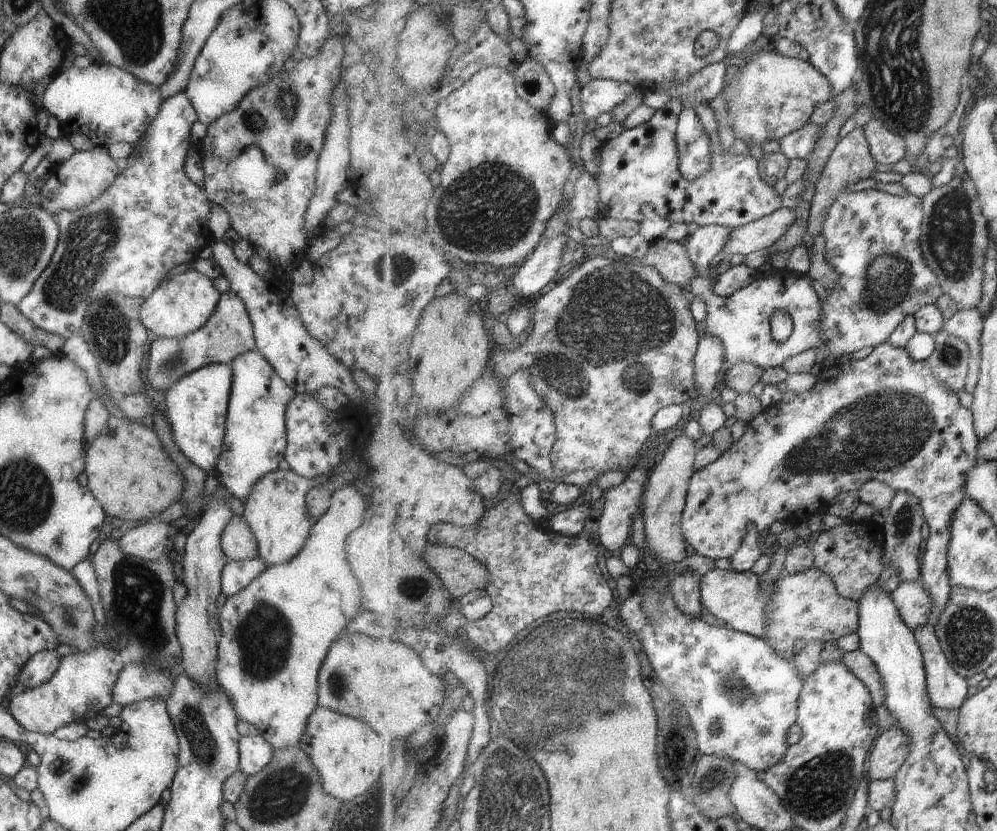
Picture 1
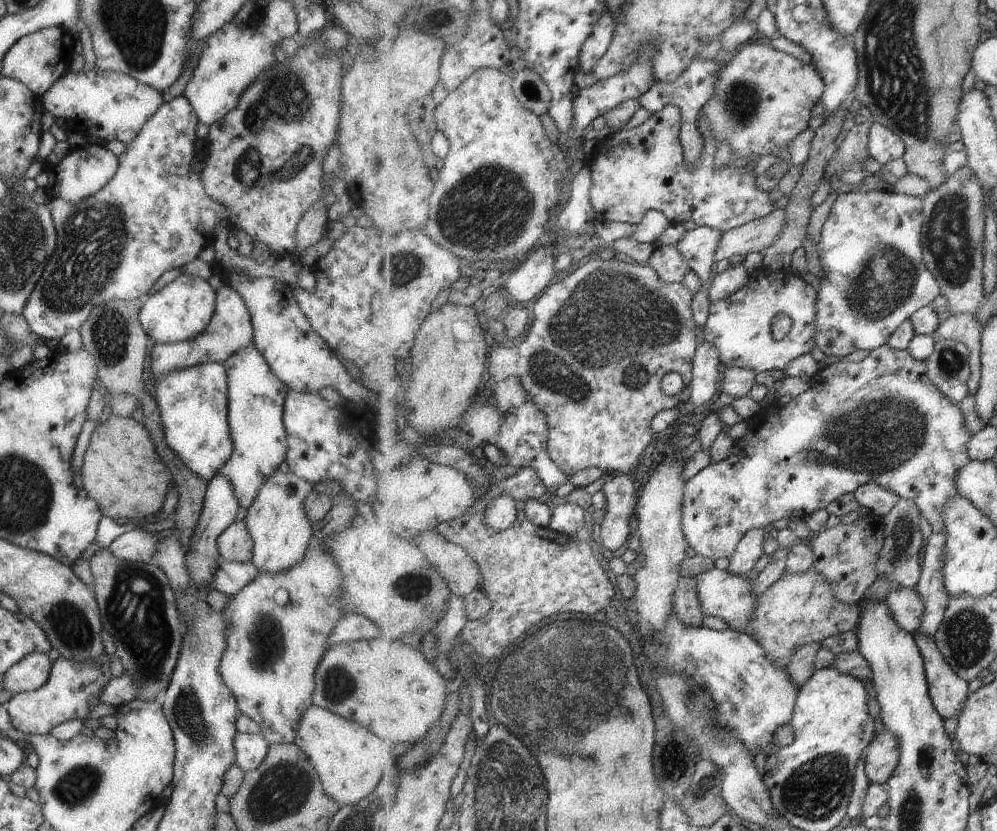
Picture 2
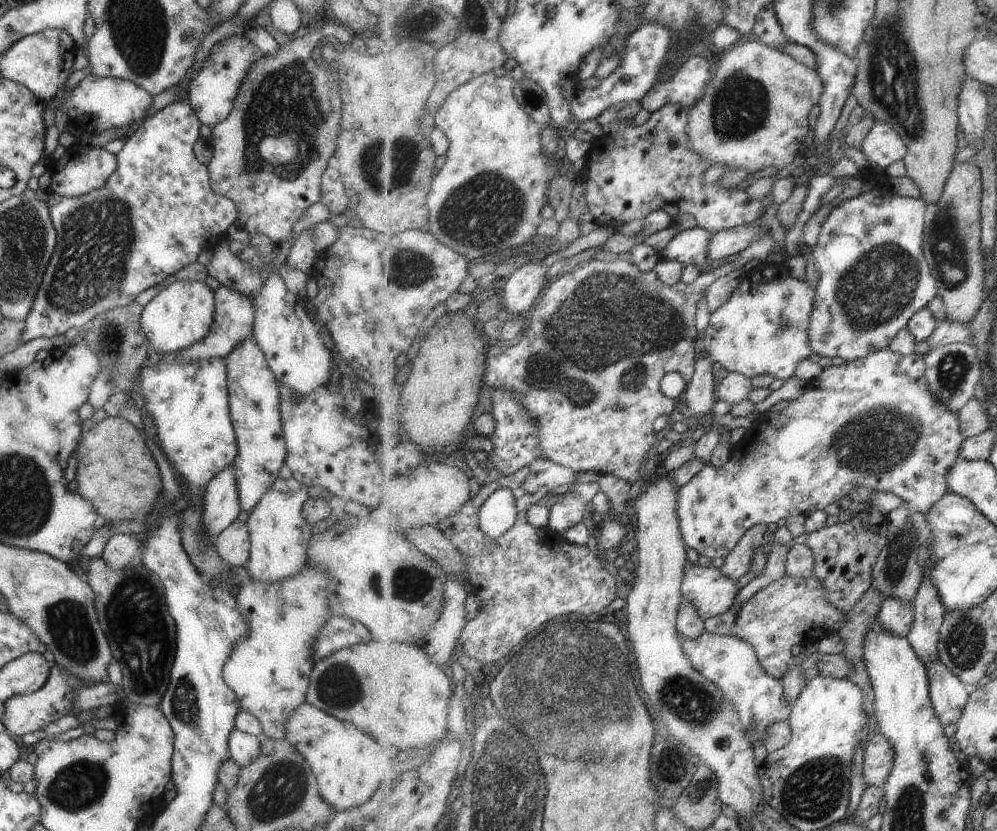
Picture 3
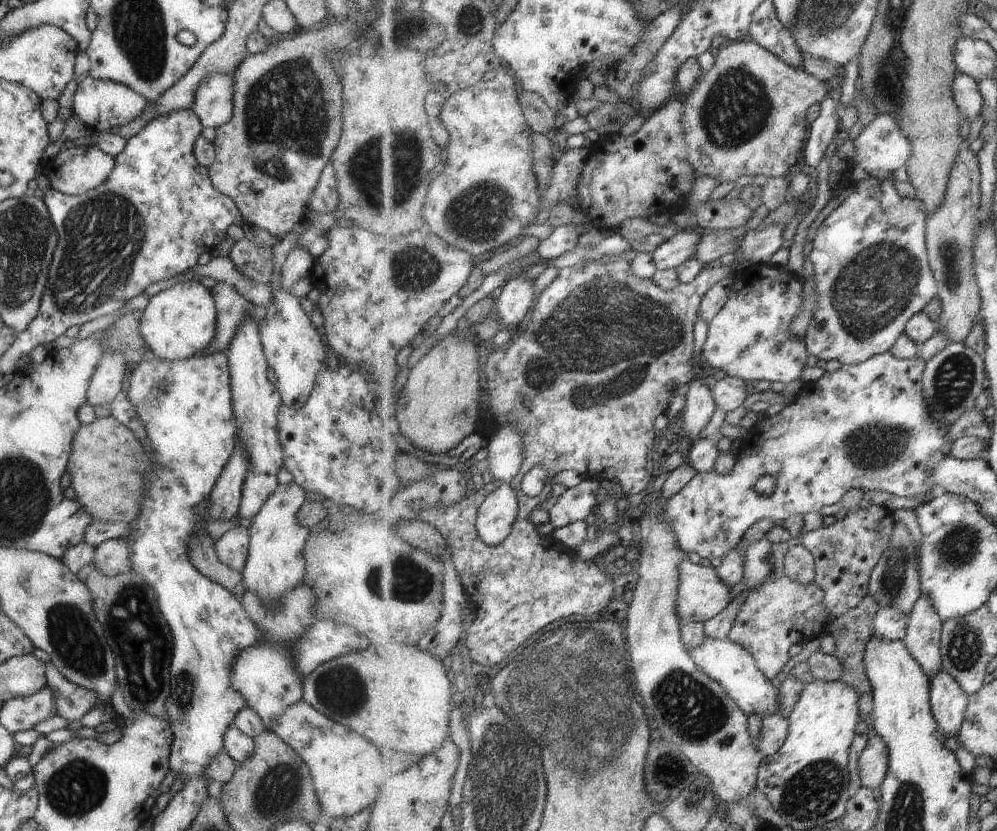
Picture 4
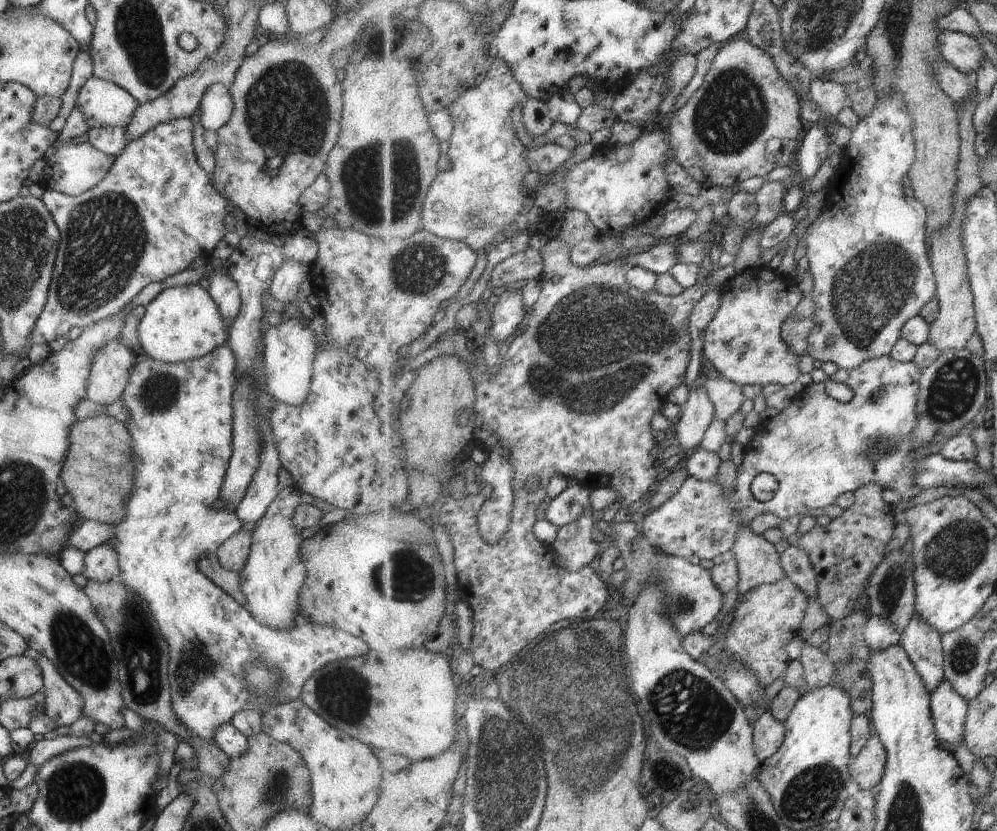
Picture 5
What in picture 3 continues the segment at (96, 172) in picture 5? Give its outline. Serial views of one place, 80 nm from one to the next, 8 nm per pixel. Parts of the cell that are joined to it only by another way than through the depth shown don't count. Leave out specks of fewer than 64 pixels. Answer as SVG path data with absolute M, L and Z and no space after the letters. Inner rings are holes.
M85 141L73 144L65 149L61 158L46 159L41 168L50 173L50 184L47 192L61 195L62 197L80 197L92 190L101 188L107 177L115 170L115 155L103 147L93 147Z

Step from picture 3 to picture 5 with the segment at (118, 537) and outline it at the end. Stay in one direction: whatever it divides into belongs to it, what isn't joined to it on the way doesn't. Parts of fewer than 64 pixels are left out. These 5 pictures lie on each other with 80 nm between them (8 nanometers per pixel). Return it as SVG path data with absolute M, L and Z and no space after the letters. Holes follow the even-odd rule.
M105 543L89 549L85 553L83 564L82 574L88 580L105 582L120 573L116 552L113 547Z

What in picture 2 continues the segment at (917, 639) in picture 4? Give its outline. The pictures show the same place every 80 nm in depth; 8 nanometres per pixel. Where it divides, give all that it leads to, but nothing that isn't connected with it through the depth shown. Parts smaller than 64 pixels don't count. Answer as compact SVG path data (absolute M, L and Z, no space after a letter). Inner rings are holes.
M889 343L880 346L877 350L869 353L864 359L858 362L843 362L833 363L828 366L820 367L819 371L812 378L812 387L784 407L776 401L769 401L764 406L764 409L755 415L748 422L749 427L745 436L740 440L735 441L733 454L727 460L722 460L718 463L711 463L707 468L704 468L699 474L687 480L684 496L684 518L682 526L684 527L685 536L688 538L690 546L695 552L703 557L711 558L713 561L716 558L729 558L740 545L740 540L752 529L758 528L766 530L775 520L785 518L787 521L797 517L809 517L817 510L827 508L829 503L837 500L847 493L856 493L861 486L870 482L878 482L884 488L890 488L893 492L899 494L900 497L914 499L922 510L922 516L931 524L932 534L928 540L926 551L924 552L922 575L920 584L916 586L918 593L924 602L924 617L922 618L921 628L919 633L935 637L936 632L940 629L941 623L944 621L945 613L948 609L948 604L952 599L949 591L946 589L942 578L942 570L945 566L944 546L948 539L948 532L945 530L944 512L955 499L963 497L958 487L958 478L962 470L971 462L969 456L968 442L972 440L973 432L968 427L965 415L960 409L960 406L952 401L948 396L945 396L932 379L928 377L928 365L926 361L916 359L908 350L898 351L890 346Z

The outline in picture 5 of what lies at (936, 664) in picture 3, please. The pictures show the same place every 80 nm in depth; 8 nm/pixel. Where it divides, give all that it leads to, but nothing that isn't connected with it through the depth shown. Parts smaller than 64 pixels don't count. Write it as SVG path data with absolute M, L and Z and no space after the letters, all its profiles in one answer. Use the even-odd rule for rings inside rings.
M943 679L930 695L937 736L956 749L964 741L969 702L947 679Z

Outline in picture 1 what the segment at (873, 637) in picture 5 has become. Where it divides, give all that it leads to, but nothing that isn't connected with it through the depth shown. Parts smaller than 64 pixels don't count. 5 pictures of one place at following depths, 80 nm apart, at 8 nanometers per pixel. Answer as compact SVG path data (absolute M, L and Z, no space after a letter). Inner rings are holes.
M921 579L903 581L892 593L905 622L914 630L929 624L934 613L934 598Z

